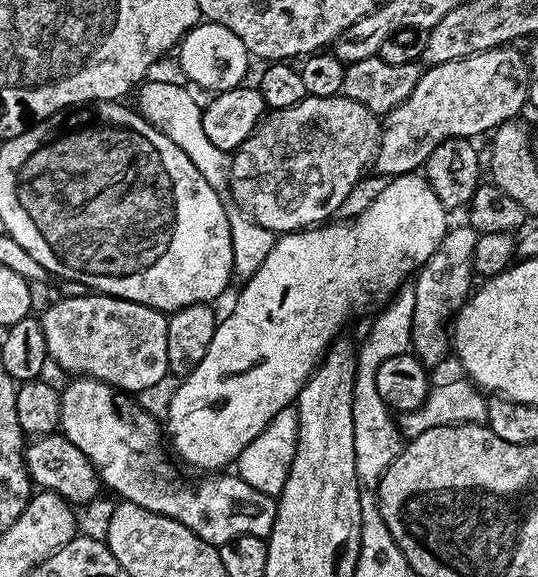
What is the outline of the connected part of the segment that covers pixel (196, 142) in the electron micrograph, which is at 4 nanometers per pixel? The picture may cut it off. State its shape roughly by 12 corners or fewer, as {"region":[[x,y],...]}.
{"region":[[146,82],[143,119],[185,150],[216,190],[228,153],[205,138],[203,109],[184,85]]}

